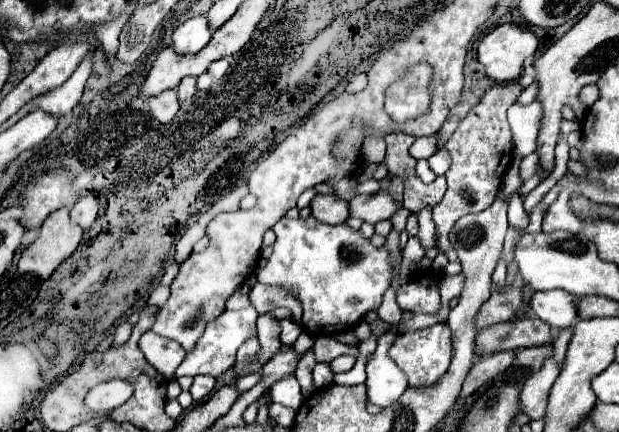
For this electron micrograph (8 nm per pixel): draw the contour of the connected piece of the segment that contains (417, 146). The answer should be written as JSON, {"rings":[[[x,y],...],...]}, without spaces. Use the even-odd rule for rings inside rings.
{"rings":[[[434,135],[432,137],[420,137],[420,139],[416,139],[416,143],[410,147],[410,155],[414,157],[414,159],[428,159],[432,153],[436,151],[436,139],[434,139]]]}

